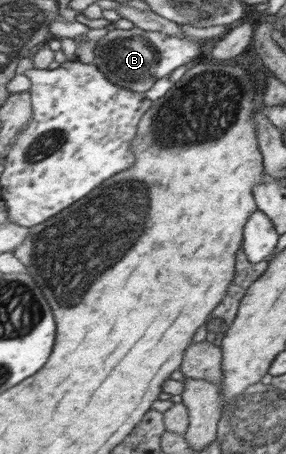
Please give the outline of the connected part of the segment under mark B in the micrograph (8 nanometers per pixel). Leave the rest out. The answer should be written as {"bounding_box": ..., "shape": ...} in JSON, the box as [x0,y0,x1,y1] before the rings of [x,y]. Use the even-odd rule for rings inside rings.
{"bounding_box":[91,26,200,90],"shape":[[[135,26],[127,30],[114,29],[97,41],[92,51],[95,59],[91,63],[99,67],[99,72],[107,71],[107,75],[111,75],[111,79],[115,79],[119,87],[144,90],[151,87],[150,83],[159,83],[159,79],[168,77],[176,67],[189,63],[199,55],[200,44],[194,38],[174,37]]]}

